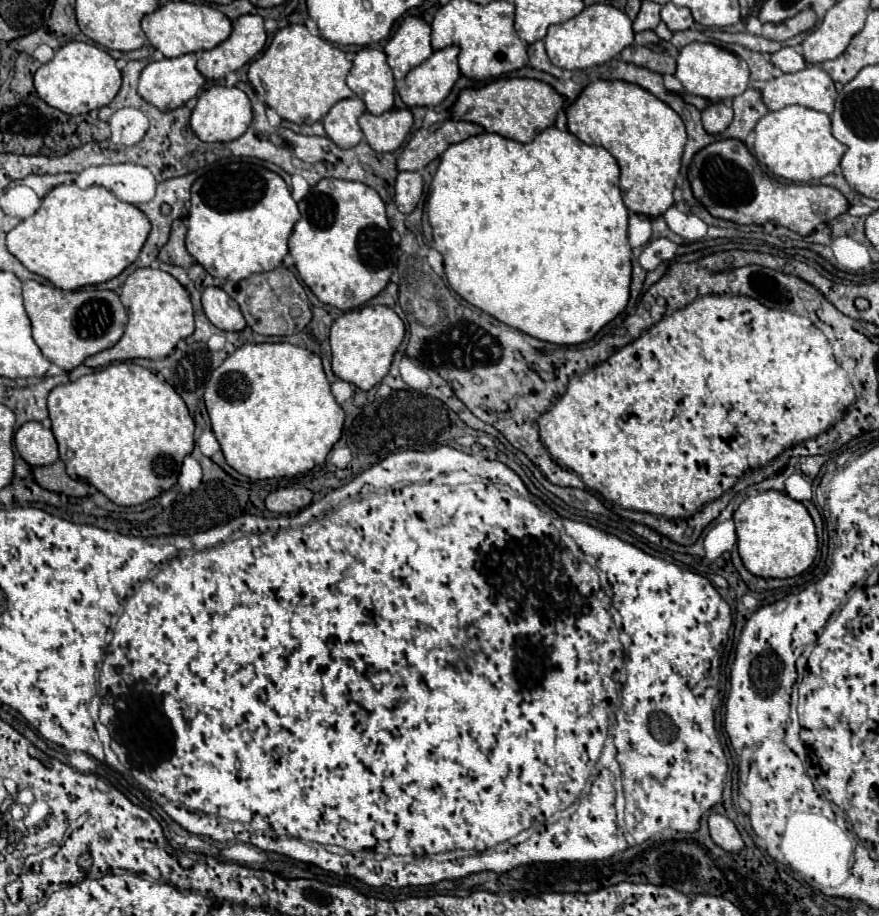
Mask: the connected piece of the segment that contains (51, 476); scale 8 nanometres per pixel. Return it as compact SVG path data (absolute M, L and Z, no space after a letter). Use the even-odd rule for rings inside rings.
M58 460L50 466L34 468L32 474L34 474L34 480L50 492L58 492L58 494L66 494L66 496L88 496L90 486L84 480L72 480L66 474L62 460Z

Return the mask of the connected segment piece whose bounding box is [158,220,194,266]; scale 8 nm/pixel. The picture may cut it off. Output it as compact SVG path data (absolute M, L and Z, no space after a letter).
M174 220L170 240L160 250L158 260L166 262L166 264L174 264L174 266L190 266L190 264L194 264L194 260L188 254L184 242L186 242L186 224L182 220Z

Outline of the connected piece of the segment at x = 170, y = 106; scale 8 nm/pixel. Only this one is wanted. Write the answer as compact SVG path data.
M184 54L178 58L164 58L160 62L150 62L138 82L138 94L158 110L174 110L184 106L190 98L196 98L204 86L204 76L196 70L196 54Z

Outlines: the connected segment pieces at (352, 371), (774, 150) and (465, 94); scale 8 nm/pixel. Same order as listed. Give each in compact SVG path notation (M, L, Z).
M364 306L342 314L330 329L331 365L336 378L346 380L360 390L374 388L390 370L392 358L402 344L406 326L388 306Z
M786 106L778 112L768 112L756 124L754 132L758 162L777 177L798 184L832 174L846 152L846 146L830 132L830 116L804 106Z
M500 78L482 88L462 90L452 108L452 118L476 122L484 126L486 132L496 132L516 142L532 142L544 128L554 126L564 100L566 98L546 82L532 78Z

